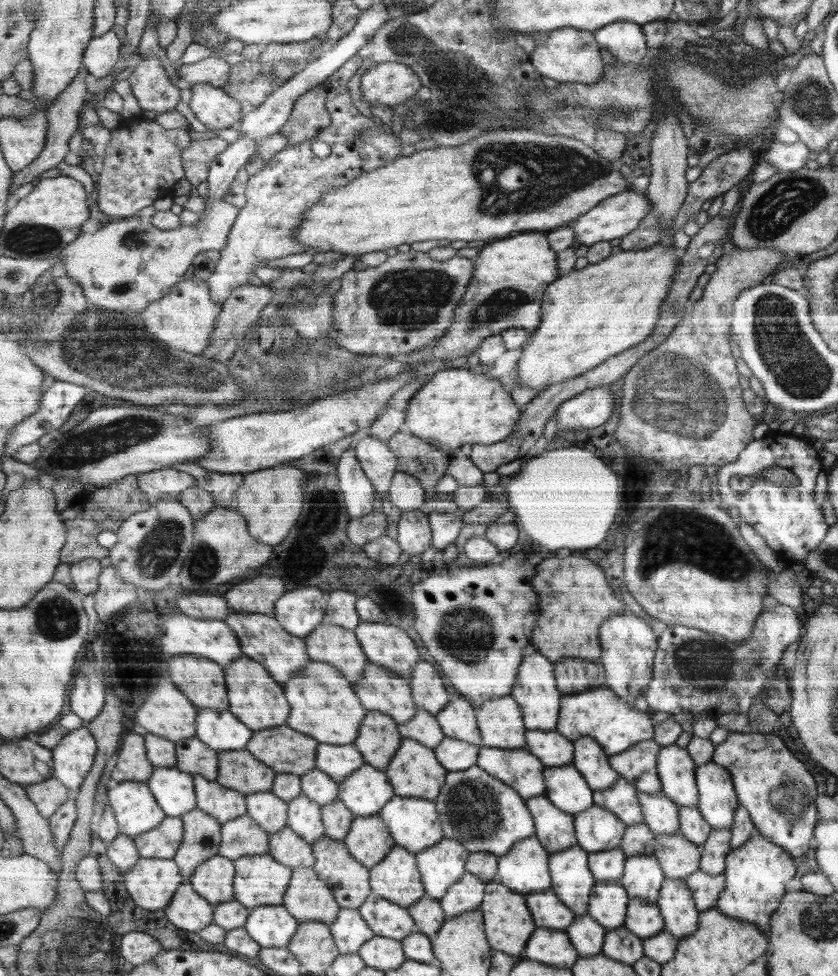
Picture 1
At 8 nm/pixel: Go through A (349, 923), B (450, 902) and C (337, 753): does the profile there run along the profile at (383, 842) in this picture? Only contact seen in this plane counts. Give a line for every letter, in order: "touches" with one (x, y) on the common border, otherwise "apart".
A: apart
B: apart
C: apart

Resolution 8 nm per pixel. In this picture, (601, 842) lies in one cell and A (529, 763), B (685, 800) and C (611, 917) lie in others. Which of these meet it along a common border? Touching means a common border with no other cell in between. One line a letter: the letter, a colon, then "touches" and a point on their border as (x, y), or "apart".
A: apart
B: apart
C: apart

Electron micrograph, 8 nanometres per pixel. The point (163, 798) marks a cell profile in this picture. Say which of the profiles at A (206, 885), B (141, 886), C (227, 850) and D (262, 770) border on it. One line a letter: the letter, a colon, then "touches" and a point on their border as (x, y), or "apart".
A: apart
B: apart
C: apart
D: apart

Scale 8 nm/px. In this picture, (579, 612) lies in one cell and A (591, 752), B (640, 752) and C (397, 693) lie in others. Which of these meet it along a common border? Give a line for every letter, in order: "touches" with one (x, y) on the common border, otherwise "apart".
A: apart
B: apart
C: apart

